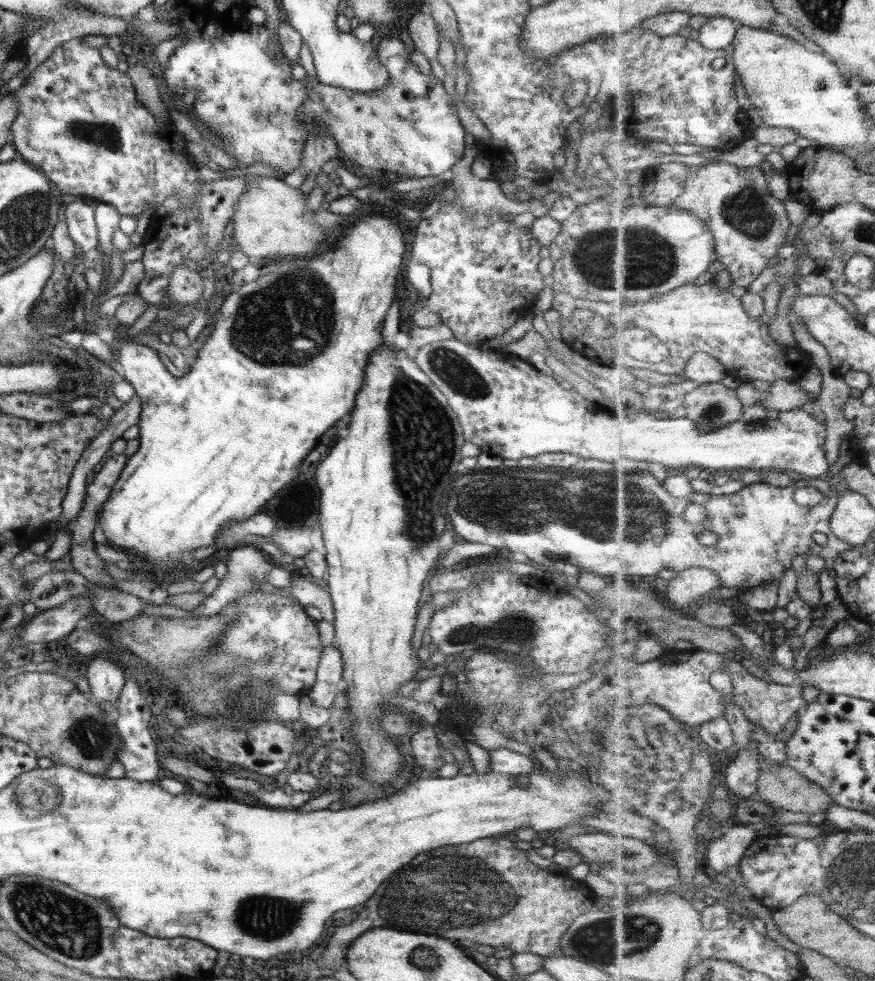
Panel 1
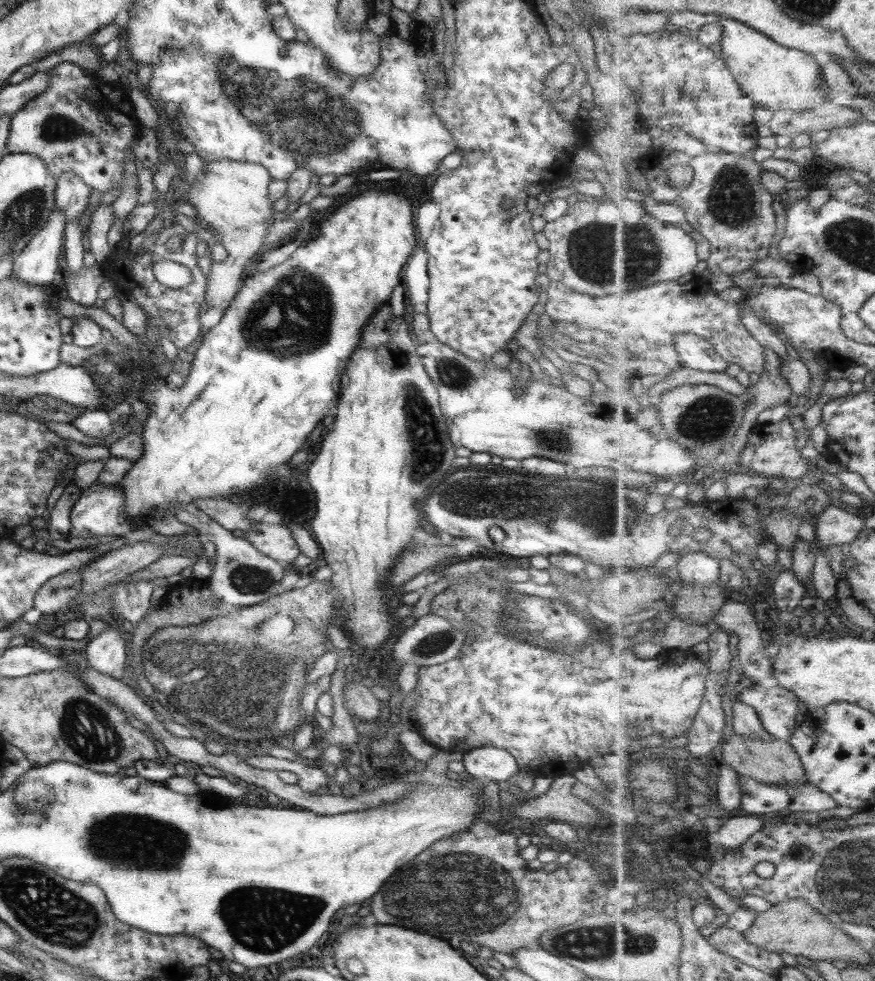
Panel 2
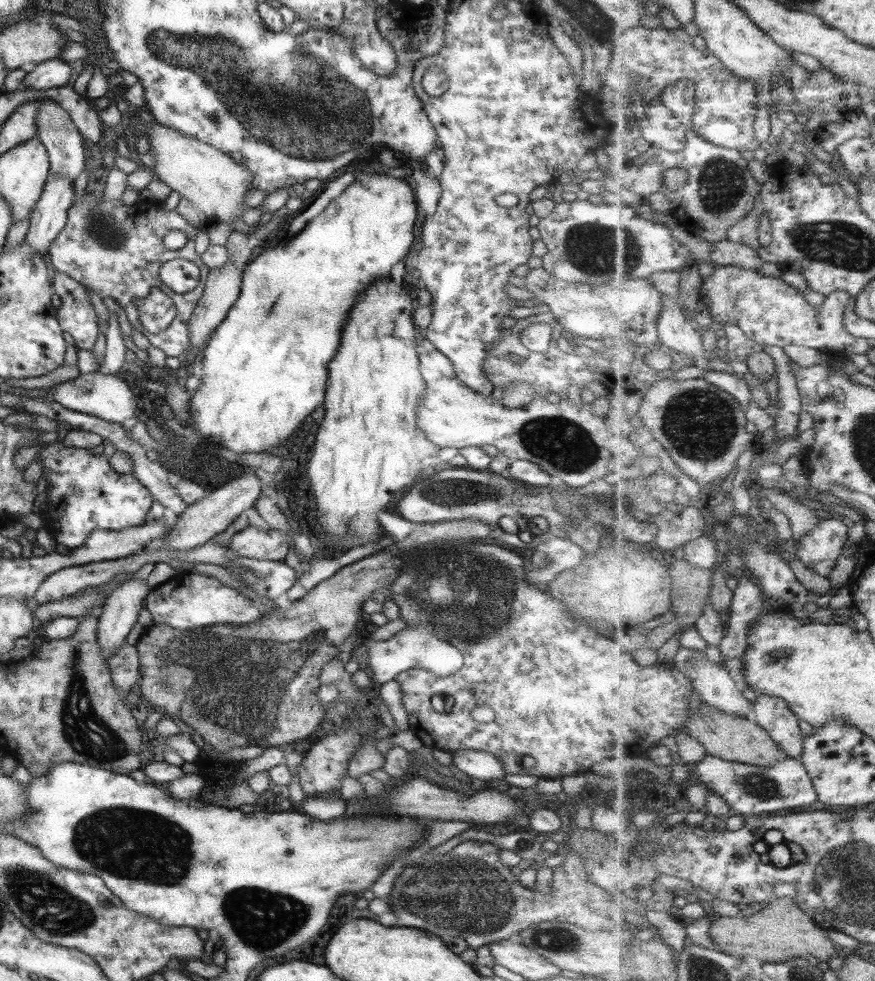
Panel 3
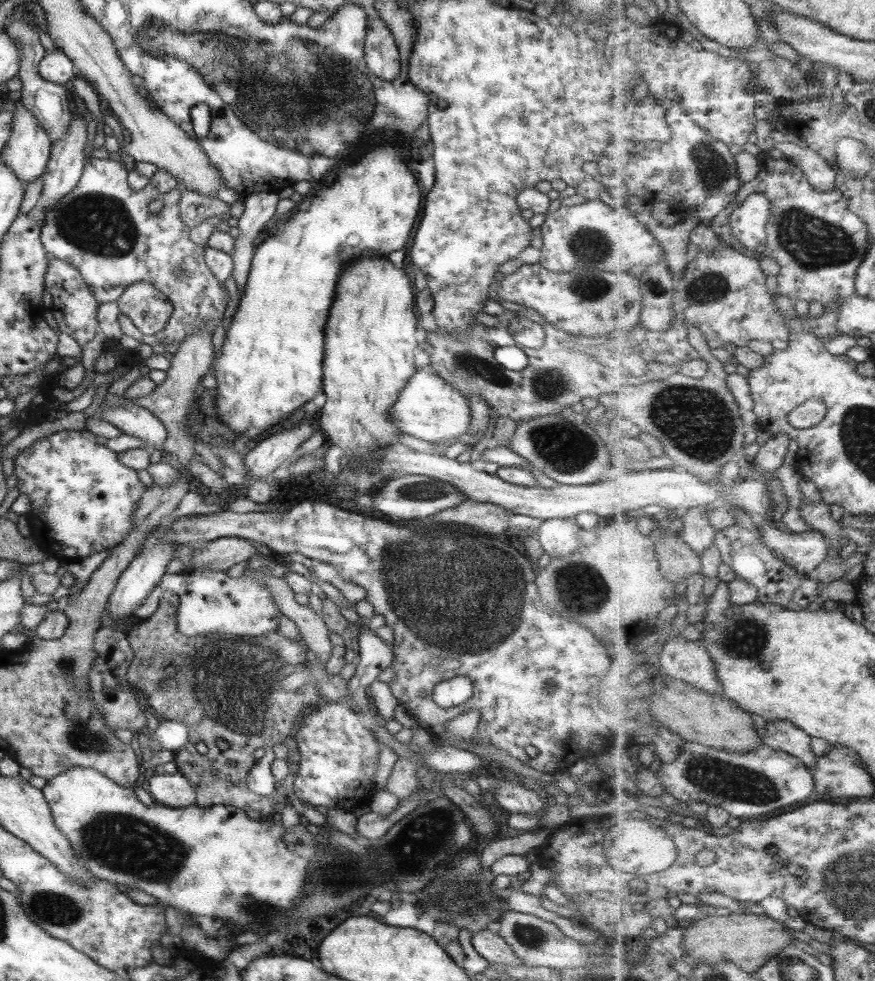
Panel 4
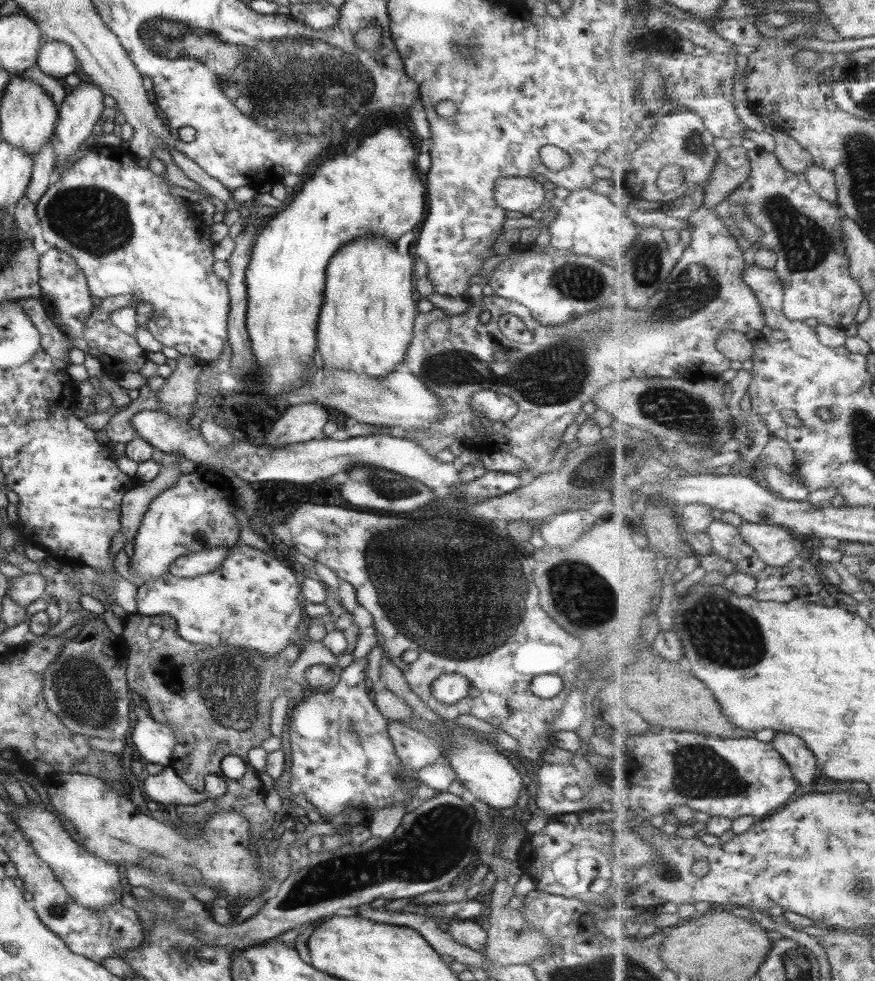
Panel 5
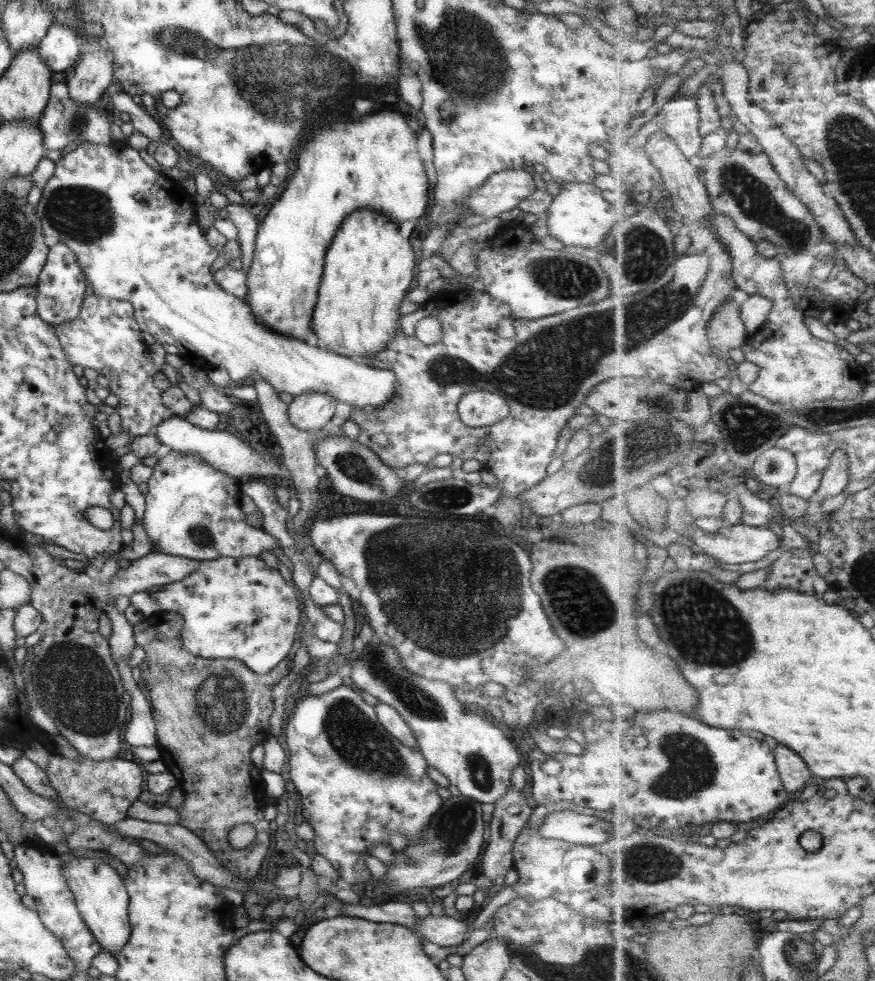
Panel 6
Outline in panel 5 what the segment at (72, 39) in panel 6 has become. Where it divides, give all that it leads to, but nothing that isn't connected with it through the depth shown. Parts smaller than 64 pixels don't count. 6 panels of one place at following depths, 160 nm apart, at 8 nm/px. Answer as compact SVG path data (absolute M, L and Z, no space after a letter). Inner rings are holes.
M47 40L38 50L35 66L43 76L60 79L77 74L78 62L68 44Z

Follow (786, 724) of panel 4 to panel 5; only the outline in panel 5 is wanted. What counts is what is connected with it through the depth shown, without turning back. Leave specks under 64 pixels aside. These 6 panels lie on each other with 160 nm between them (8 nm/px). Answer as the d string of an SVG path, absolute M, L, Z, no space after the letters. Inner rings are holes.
M776 732L771 741L784 756L793 771L793 778L801 785L814 784L820 774L817 757L808 744L796 734Z

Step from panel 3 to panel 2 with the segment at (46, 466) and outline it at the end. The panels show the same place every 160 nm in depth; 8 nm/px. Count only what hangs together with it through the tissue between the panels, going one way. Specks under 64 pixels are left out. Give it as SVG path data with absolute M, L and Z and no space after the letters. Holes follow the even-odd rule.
M93 482L89 488L81 489L81 496L73 503L69 511L70 526L68 536L73 538L119 537L132 530L124 513L125 496L115 485L107 486Z

